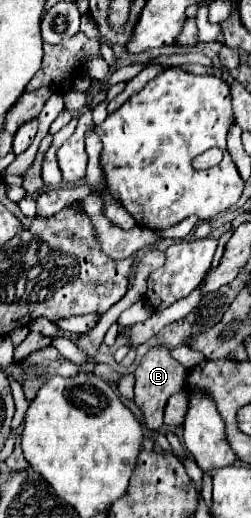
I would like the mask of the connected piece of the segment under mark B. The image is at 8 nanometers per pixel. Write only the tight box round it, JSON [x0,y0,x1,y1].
[134,345,188,431]

